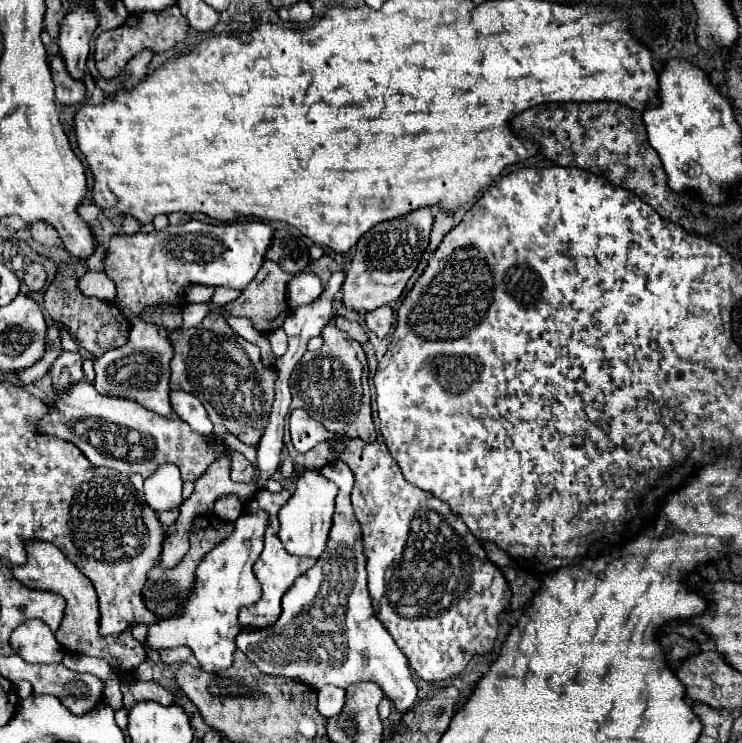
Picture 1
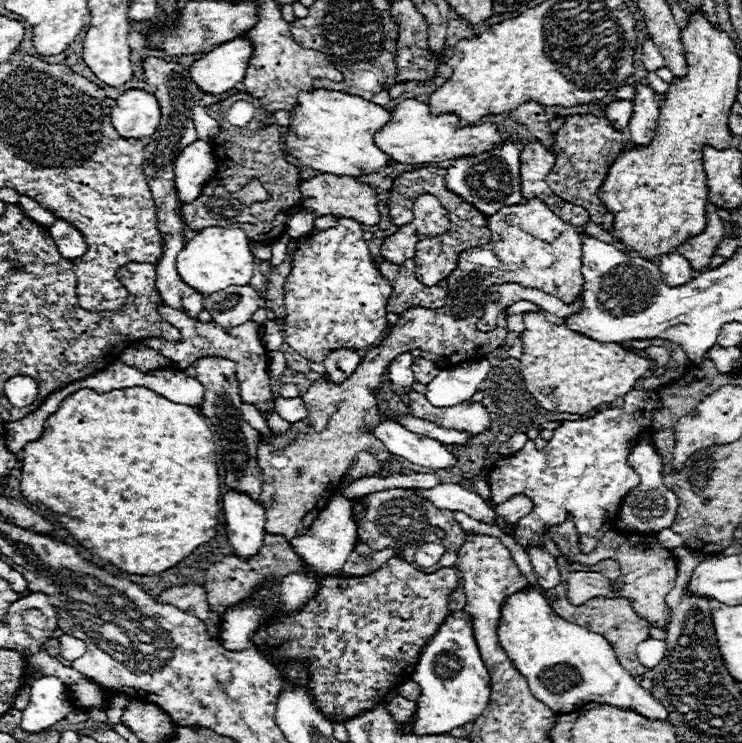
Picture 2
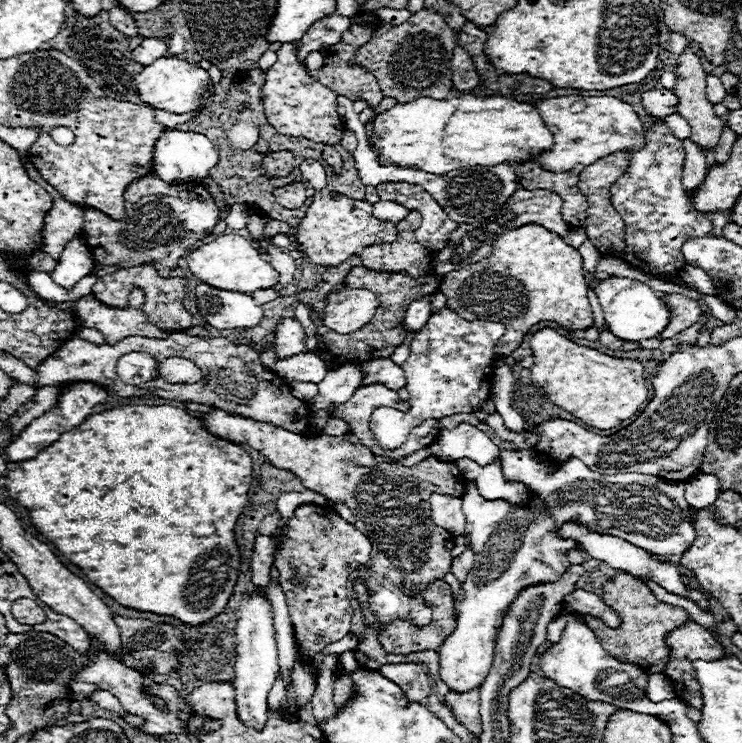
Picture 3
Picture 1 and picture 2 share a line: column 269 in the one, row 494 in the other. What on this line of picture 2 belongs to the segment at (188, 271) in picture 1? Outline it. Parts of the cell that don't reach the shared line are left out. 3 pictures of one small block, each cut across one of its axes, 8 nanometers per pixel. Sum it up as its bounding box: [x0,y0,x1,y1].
[222,490,266,558]

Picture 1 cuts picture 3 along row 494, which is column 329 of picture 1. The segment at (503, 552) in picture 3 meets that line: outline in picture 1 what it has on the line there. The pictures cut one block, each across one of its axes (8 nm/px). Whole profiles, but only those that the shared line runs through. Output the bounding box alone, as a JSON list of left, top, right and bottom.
[236,460,418,714]

